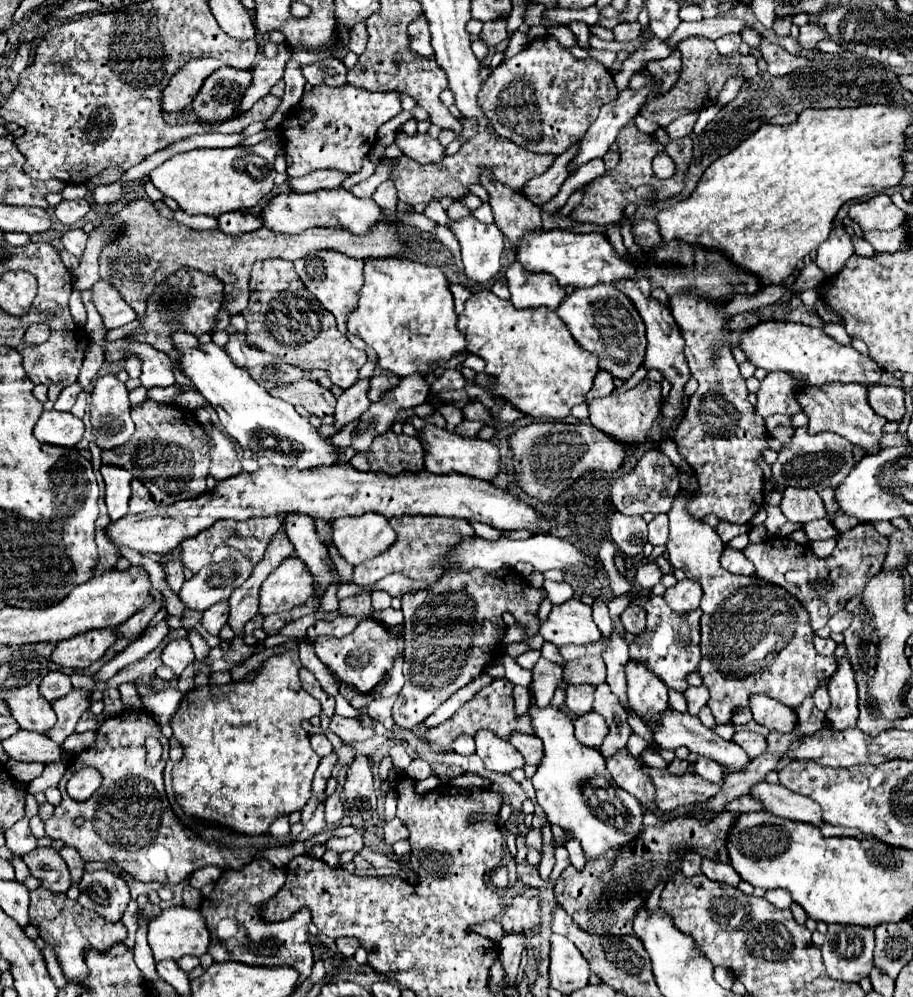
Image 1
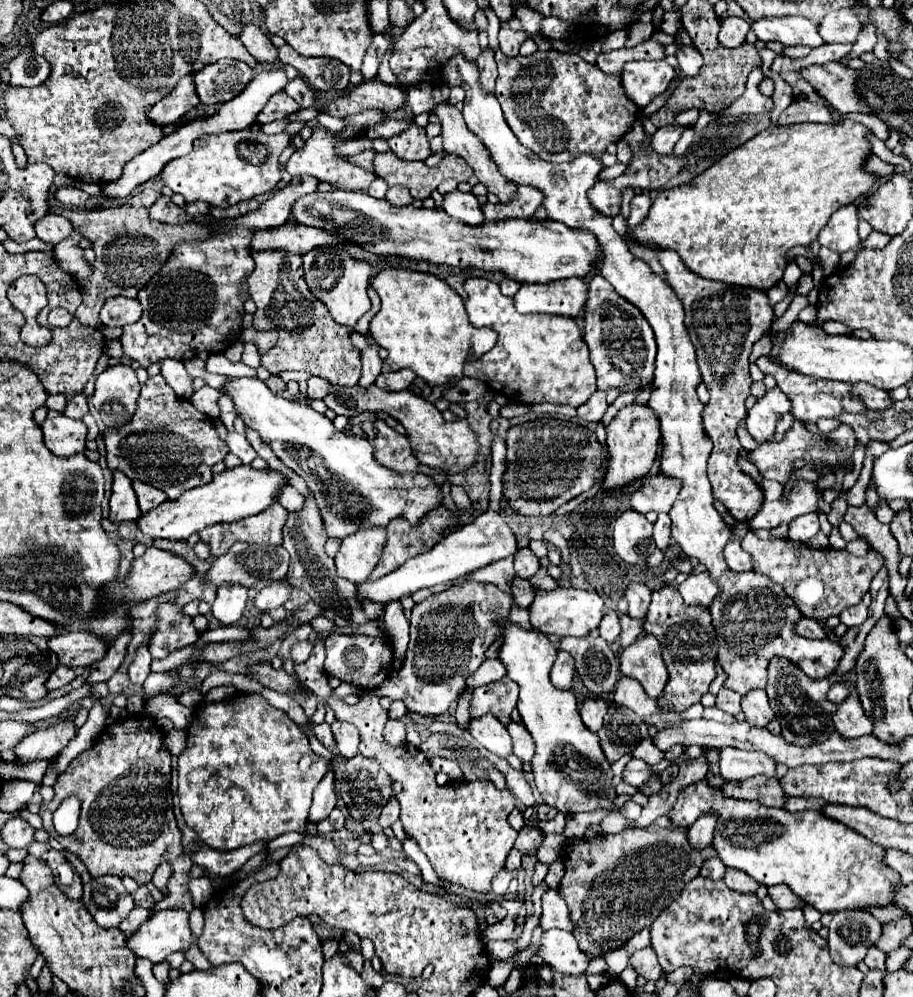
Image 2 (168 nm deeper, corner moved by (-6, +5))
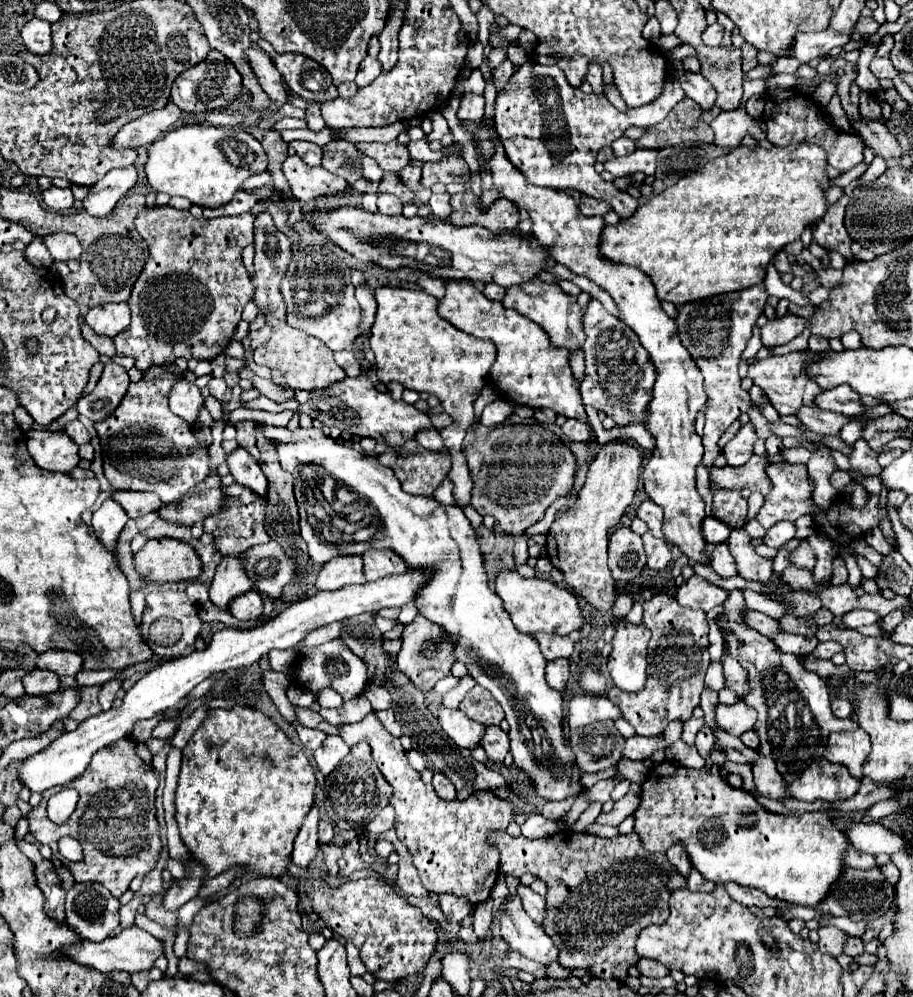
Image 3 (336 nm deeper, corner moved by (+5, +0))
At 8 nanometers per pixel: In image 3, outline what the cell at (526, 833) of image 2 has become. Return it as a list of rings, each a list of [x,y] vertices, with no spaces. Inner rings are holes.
[[[572,830],[538,840],[492,832],[488,844],[500,850],[502,874],[516,878],[532,874],[546,882],[548,914],[542,928],[560,950],[560,966],[582,968],[604,980],[628,978],[628,968],[640,960],[634,948],[638,934],[646,926],[664,924],[670,892],[686,888],[686,878],[668,864],[664,854],[648,854],[636,832],[612,840]]]

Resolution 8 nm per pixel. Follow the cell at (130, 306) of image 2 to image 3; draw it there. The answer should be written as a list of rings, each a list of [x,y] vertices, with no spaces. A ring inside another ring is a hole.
[[[102,304],[86,314],[86,324],[102,336],[114,338],[118,332],[128,328],[130,324],[130,308],[128,304]]]

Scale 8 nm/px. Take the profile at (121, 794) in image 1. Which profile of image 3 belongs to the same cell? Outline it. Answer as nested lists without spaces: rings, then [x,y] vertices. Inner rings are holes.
[[[120,738],[96,752],[86,772],[68,786],[80,792],[78,808],[70,820],[58,826],[46,816],[46,802],[56,792],[50,788],[42,792],[40,806],[28,814],[30,832],[36,842],[48,844],[52,848],[52,854],[72,872],[76,882],[100,882],[112,892],[112,896],[120,898],[138,874],[148,874],[158,862],[158,852],[162,848],[158,822],[154,816],[158,772],[154,772],[152,766],[144,764],[136,756],[132,738]],[[60,836],[72,836],[82,844],[84,858],[80,862],[68,862],[58,852]]]

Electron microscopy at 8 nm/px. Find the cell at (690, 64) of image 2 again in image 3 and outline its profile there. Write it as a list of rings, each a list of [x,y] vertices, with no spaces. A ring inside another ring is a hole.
[[[686,72],[686,74],[680,78],[680,84],[682,84],[686,96],[692,98],[692,100],[702,108],[702,112],[710,112],[710,110],[714,108],[716,90],[712,88],[712,84],[708,84],[708,80],[706,80],[702,74]]]

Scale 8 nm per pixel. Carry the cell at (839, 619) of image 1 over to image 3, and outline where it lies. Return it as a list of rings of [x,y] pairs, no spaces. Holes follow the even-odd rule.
[[[852,610],[848,614],[844,614],[842,622],[848,626],[848,628],[858,628],[858,626],[866,626],[866,624],[876,624],[880,620],[880,614],[876,612],[870,612],[870,610]]]

